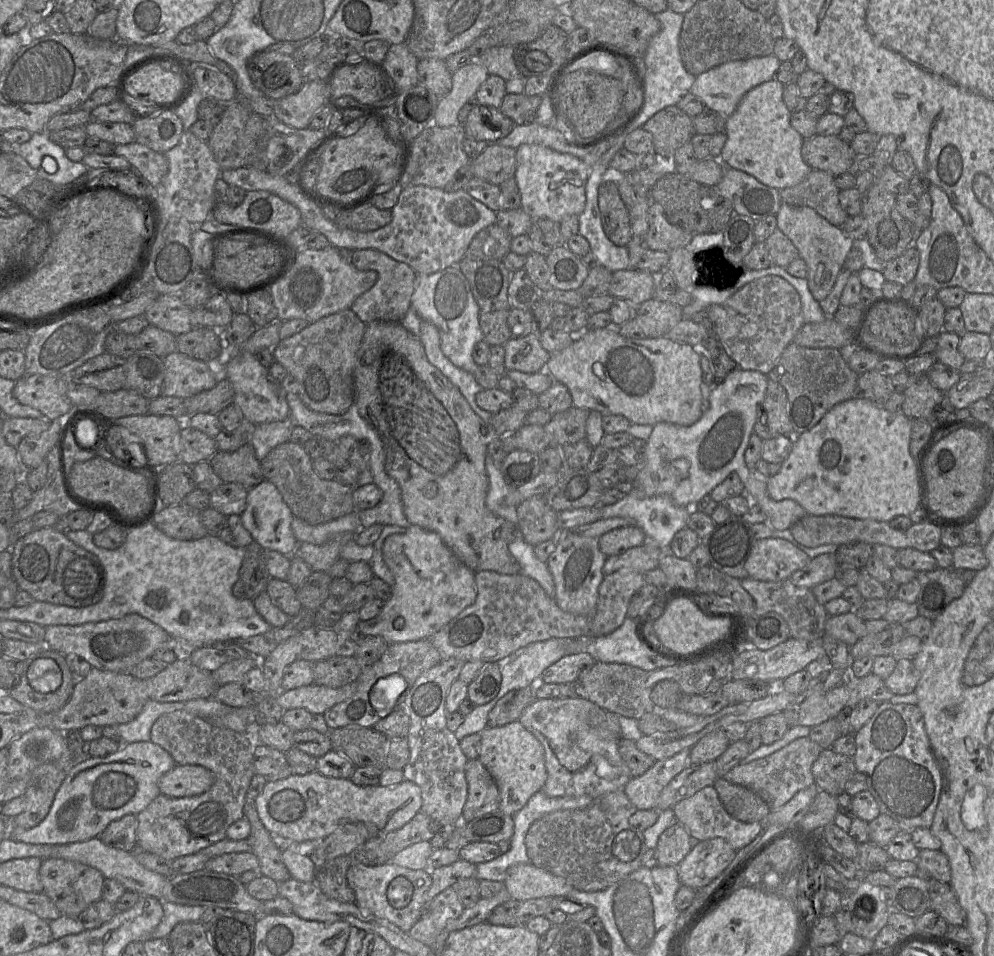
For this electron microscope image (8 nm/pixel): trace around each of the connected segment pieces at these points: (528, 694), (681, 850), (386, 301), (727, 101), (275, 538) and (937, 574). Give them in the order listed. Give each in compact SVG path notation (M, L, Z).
M534 686L508 692L489 712L488 727L500 727L519 720L525 708L535 700Z
M675 822L659 837L655 848L657 866L678 866L691 851L694 840L685 827Z
M376 249L353 251L351 264L358 270L377 272L376 283L360 295L352 304L351 310L364 322L400 322L411 307L415 288L416 272L406 263L397 261Z
M775 55L728 62L714 67L698 76L693 82L690 93L698 97L706 108L710 108L724 117L730 116L744 95L756 86L774 79L780 60Z
M264 479L248 489L247 506L240 517L255 544L263 549L274 550L286 556L294 555L299 542L292 532L293 514L273 483Z
M936 568L932 571L924 571L924 572L917 572L917 581L919 583L919 594L918 594L918 598L916 601L916 605L919 611L919 615L924 616L926 618L929 618L930 620L934 620L937 616L939 616L944 609L955 599L959 598L964 591L965 588L965 583L962 581L962 573L961 570L970 570L970 569L953 569L953 568Z

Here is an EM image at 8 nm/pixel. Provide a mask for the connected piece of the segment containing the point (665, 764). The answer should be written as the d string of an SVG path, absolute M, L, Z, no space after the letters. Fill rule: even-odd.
M687 748L670 758L656 761L644 774L630 779L623 791L638 810L656 810L656 801L662 790L689 764L690 750Z

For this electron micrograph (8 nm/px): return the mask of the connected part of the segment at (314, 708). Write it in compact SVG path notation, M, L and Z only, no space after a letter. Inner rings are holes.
M355 682L339 688L316 683L286 690L277 695L278 704L284 709L303 708L312 715L324 714L334 705L350 698L355 692Z

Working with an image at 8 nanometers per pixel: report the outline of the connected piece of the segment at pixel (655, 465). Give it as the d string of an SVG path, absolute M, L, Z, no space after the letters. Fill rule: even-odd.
M736 368L710 390L708 407L696 423L690 426L667 422L655 424L643 455L636 488L647 497L667 495L677 505L693 507L729 474L736 472L745 485L745 494L752 504L757 504L764 511L771 528L779 531L790 529L807 514L806 511L792 499L773 500L767 490L767 479L756 470L751 471L744 458L767 384L767 375Z

